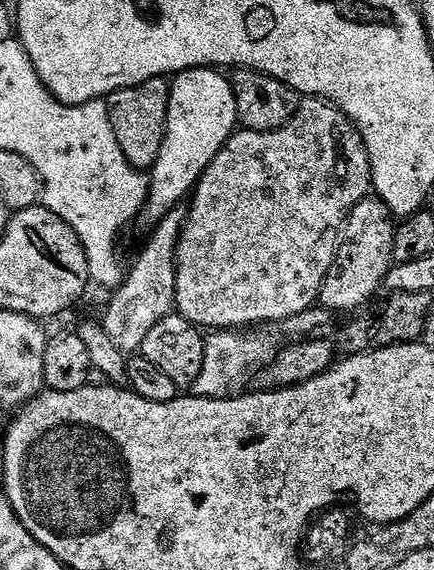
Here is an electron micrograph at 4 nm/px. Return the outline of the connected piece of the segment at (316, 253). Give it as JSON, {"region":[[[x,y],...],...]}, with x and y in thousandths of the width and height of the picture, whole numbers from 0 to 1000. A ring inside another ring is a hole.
{"region":[[[714,168],[694,181],[687,195],[673,202],[659,221],[631,230],[576,230],[551,226],[521,249],[521,258],[488,281],[488,288],[465,305],[442,340],[447,363],[433,368],[426,402],[412,421],[410,470],[403,509],[403,542],[422,558],[445,565],[459,575],[493,572],[495,581],[537,579],[541,575],[594,575],[601,565],[641,565],[657,568],[666,558],[717,542],[733,530],[733,516],[765,470],[779,446],[783,412],[804,384],[806,370],[829,358],[857,333],[853,318],[853,282],[843,254],[816,216],[779,191],[776,186],[730,170]]]}

